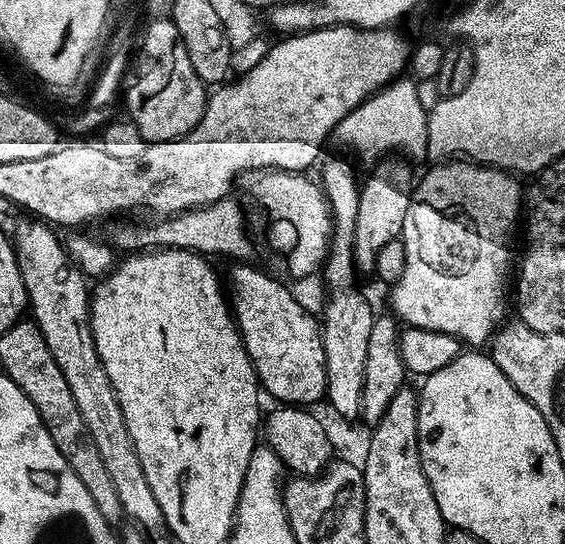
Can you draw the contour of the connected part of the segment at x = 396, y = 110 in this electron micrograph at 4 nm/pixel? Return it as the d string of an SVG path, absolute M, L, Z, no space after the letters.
M409 78L391 81L379 89L361 106L354 108L342 119L335 131L335 138L351 148L359 157L370 162L378 161L393 150L399 150L410 159L428 159L428 115L417 97L416 83Z

